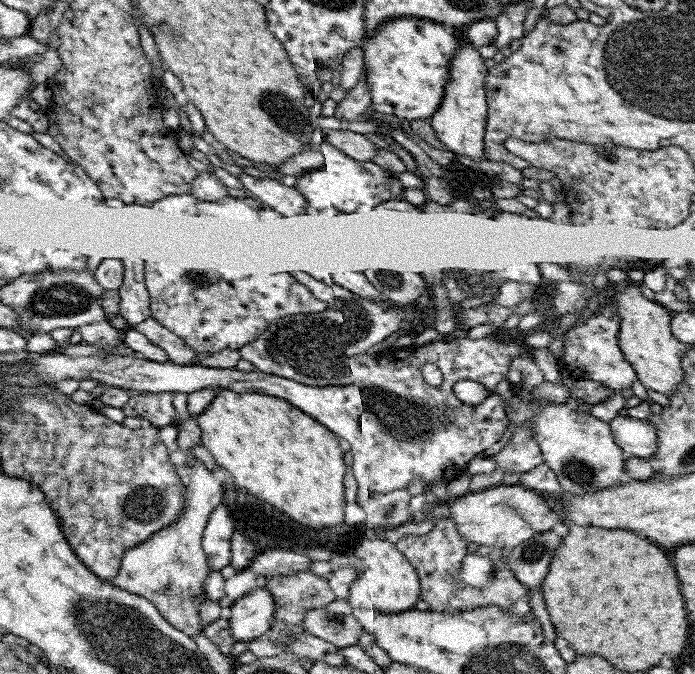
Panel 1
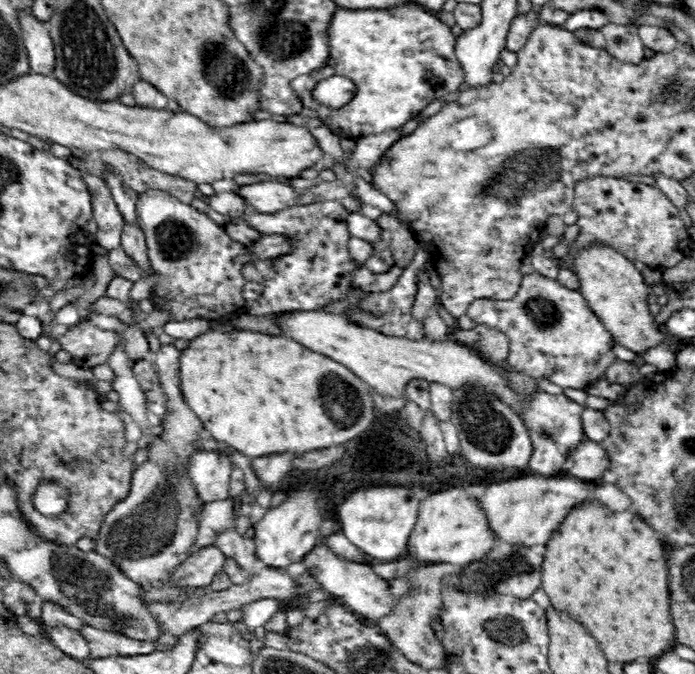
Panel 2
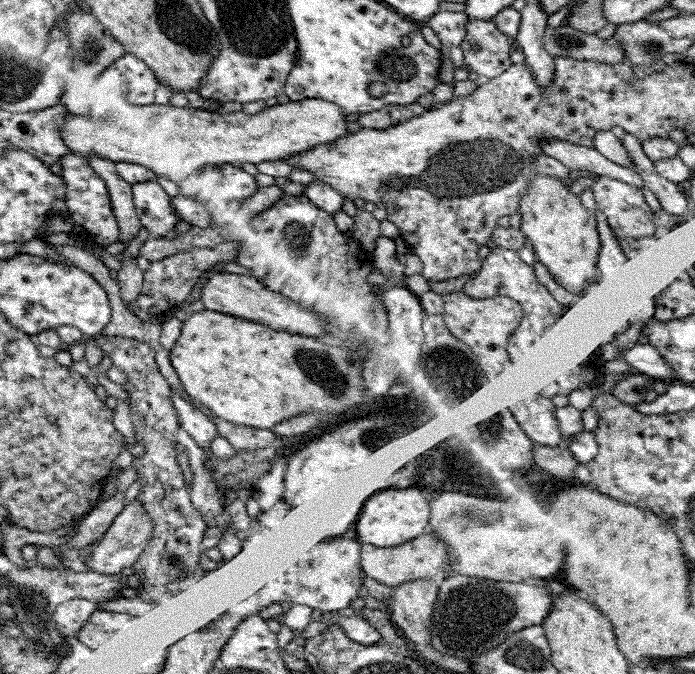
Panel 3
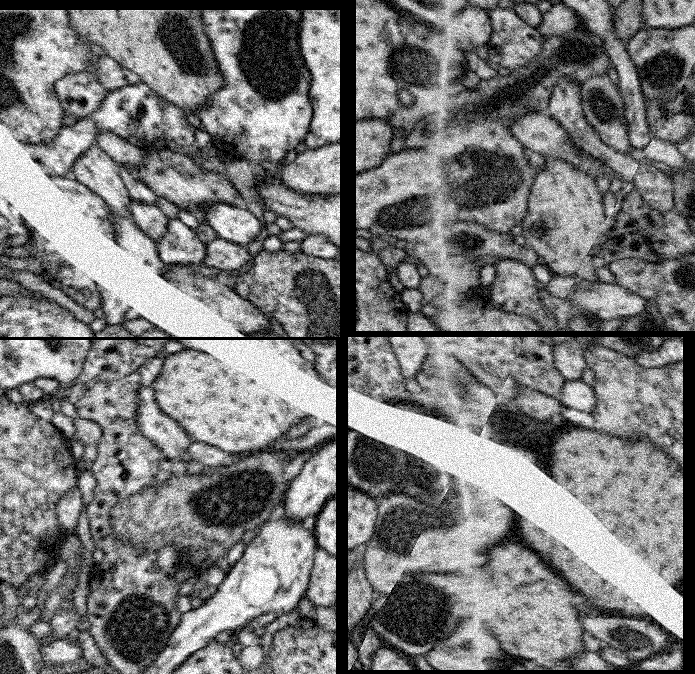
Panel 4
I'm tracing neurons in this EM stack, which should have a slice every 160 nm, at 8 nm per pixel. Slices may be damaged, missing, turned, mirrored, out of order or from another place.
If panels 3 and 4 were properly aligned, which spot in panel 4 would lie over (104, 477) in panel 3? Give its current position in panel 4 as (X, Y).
(75, 529)

